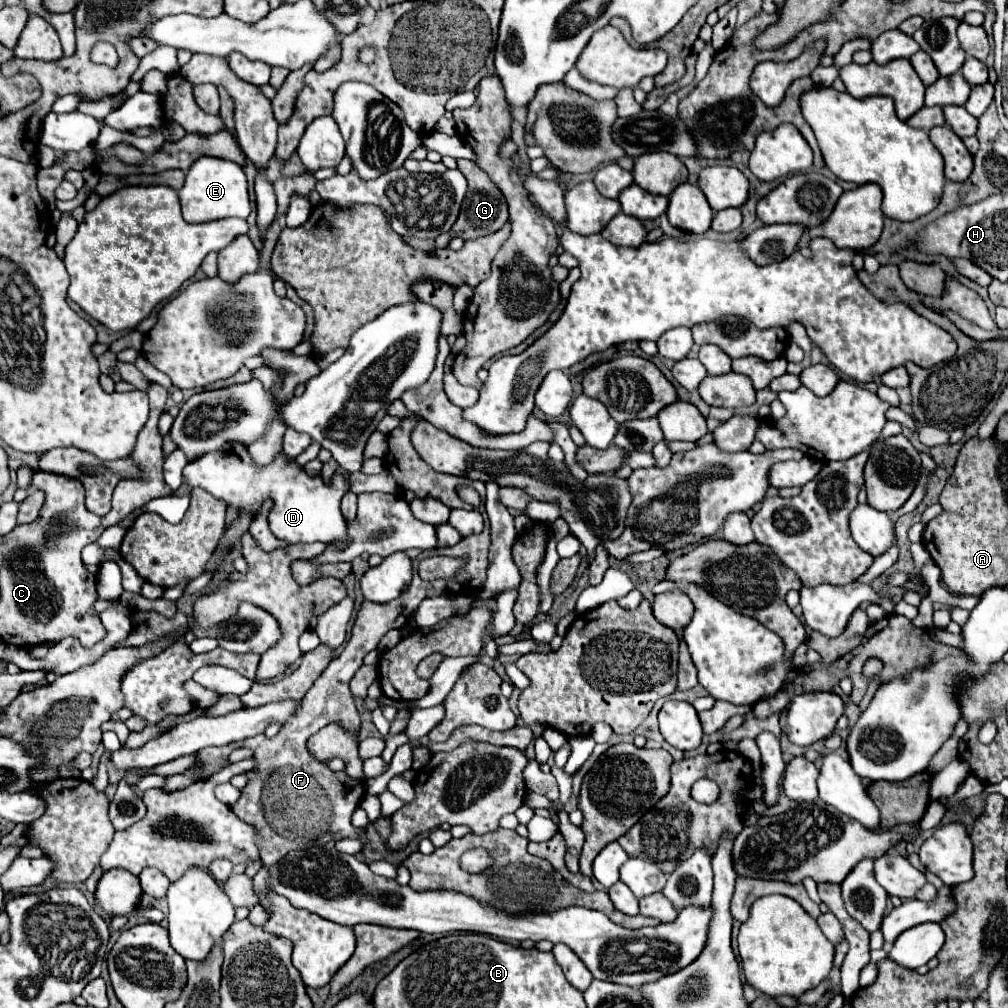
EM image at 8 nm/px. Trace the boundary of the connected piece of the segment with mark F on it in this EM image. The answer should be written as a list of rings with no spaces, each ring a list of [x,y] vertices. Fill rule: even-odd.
[[[486,521],[484,533],[480,535],[470,535],[464,537],[458,545],[454,547],[440,547],[432,551],[422,551],[412,563],[414,571],[420,559],[430,557],[430,555],[448,555],[448,557],[464,557],[466,565],[456,571],[452,579],[436,579],[436,581],[422,581],[418,573],[414,573],[414,579],[410,587],[394,601],[386,605],[370,605],[370,601],[364,601],[354,627],[352,627],[352,637],[346,643],[344,651],[340,653],[338,659],[330,661],[330,665],[324,669],[324,673],[314,681],[310,691],[302,697],[298,703],[298,709],[288,721],[282,725],[282,729],[274,737],[266,737],[264,733],[234,741],[224,747],[206,747],[202,753],[197,754],[197,766],[186,772],[186,775],[174,775],[168,777],[166,791],[176,791],[184,789],[190,783],[197,780],[199,773],[205,773],[208,776],[214,774],[214,771],[226,767],[228,759],[228,749],[238,749],[238,747],[248,747],[254,751],[254,759],[258,761],[258,767],[250,773],[248,785],[242,789],[240,799],[234,803],[234,813],[238,819],[244,823],[252,825],[256,833],[260,835],[258,839],[258,849],[264,865],[274,865],[278,859],[282,859],[290,849],[306,849],[310,843],[316,839],[324,837],[324,833],[330,833],[334,839],[340,837],[350,837],[354,833],[360,833],[360,829],[352,827],[350,819],[354,813],[354,807],[360,803],[364,797],[364,785],[360,781],[348,779],[346,773],[334,773],[327,767],[327,762],[318,761],[308,753],[306,749],[306,739],[310,739],[314,733],[318,733],[322,727],[330,723],[338,723],[344,731],[352,733],[358,737],[360,731],[360,717],[354,705],[354,697],[350,693],[350,679],[354,673],[362,667],[362,659],[366,653],[376,649],[380,637],[388,633],[390,629],[402,629],[412,613],[418,609],[420,601],[426,597],[436,597],[444,589],[452,591],[456,595],[474,595],[478,587],[486,581],[486,569],[488,569],[488,547],[490,547],[490,527]],[[350,783],[350,785],[348,785]]]

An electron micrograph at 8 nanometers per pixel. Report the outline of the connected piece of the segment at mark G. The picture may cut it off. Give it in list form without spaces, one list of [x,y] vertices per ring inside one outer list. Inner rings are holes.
[[[458,159],[458,169],[468,179],[468,193],[464,197],[458,221],[454,223],[454,229],[448,233],[450,239],[462,237],[464,241],[468,241],[468,239],[478,239],[478,237],[496,233],[508,221],[508,203],[506,203],[502,191],[492,183],[492,179],[486,175],[486,171],[482,171],[474,161]]]

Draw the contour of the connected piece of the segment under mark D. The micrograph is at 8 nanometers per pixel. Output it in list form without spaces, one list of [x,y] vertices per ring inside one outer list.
[[[228,441],[218,451],[206,453],[200,459],[196,459],[184,467],[182,479],[188,485],[184,495],[153,499],[139,511],[128,514],[118,525],[128,529],[133,521],[145,512],[160,513],[166,521],[176,523],[183,519],[189,507],[192,489],[200,487],[200,489],[208,491],[210,495],[214,495],[216,499],[224,501],[228,507],[234,507],[236,511],[244,511],[252,519],[260,513],[262,501],[272,499],[274,507],[268,513],[268,527],[276,539],[284,539],[288,543],[320,541],[324,545],[334,545],[340,551],[346,545],[350,545],[350,541],[352,541],[348,537],[346,519],[340,511],[340,501],[348,491],[348,477],[350,477],[350,473],[346,469],[338,467],[334,471],[334,475],[330,477],[330,483],[324,483],[324,479],[320,475],[310,477],[302,465],[294,463],[284,453],[278,453],[270,465],[258,467],[252,461],[248,447],[244,443]]]

